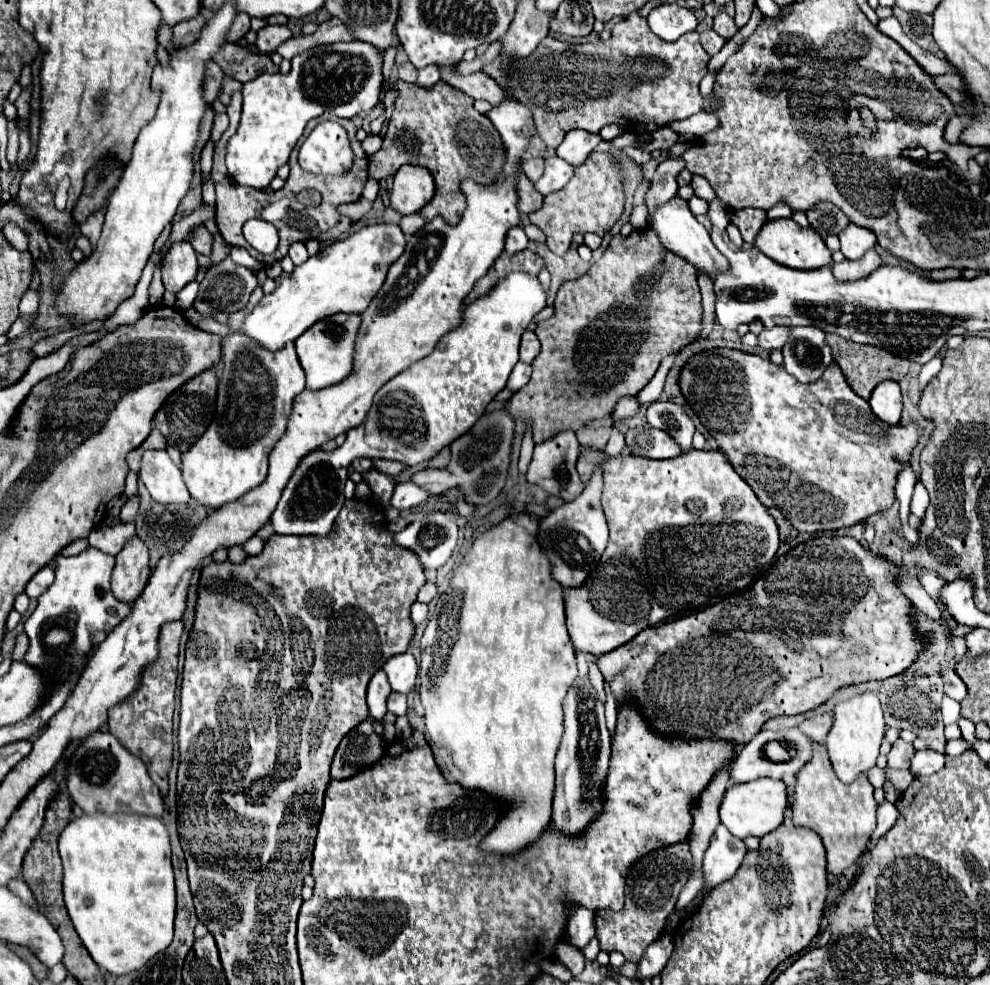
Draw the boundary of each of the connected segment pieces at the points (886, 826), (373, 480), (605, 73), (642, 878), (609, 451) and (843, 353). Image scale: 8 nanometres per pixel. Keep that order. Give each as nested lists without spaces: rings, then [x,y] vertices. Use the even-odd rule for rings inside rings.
[[[888,801],[880,803],[878,805],[878,825],[876,825],[876,831],[872,833],[870,845],[874,845],[884,833],[888,833],[894,827],[896,819],[898,819],[898,809],[892,803],[888,803]]]
[[[376,469],[366,471],[362,477],[372,487],[374,501],[378,501],[380,505],[388,505],[390,503],[390,497],[392,497],[392,491],[394,491],[394,477],[388,477],[384,473],[378,473]]]
[[[630,13],[614,25],[610,41],[570,45],[546,37],[530,57],[512,61],[506,55],[498,55],[482,71],[534,113],[538,135],[548,147],[556,149],[572,129],[598,133],[604,125],[616,123],[624,131],[642,135],[702,111],[698,85],[708,73],[708,61],[710,55],[702,49],[696,31],[684,33],[678,41],[668,43],[650,31],[644,17]],[[544,107],[566,109],[548,111]]]
[[[680,843],[680,845],[670,845],[666,849],[660,849],[660,851],[654,851],[646,857],[642,857],[628,873],[628,881],[626,881],[626,905],[622,911],[614,913],[614,911],[606,911],[606,909],[600,909],[594,917],[596,921],[596,939],[600,941],[600,949],[602,951],[620,951],[628,961],[640,961],[642,953],[646,951],[646,947],[650,943],[654,943],[660,935],[662,935],[662,929],[664,929],[664,921],[668,919],[668,915],[674,911],[676,907],[676,901],[678,901],[678,895],[682,891],[682,887],[686,885],[686,881],[690,879],[690,873],[692,873],[692,865],[694,865],[694,859],[692,859],[692,853],[690,853],[690,847],[688,843]]]
[[[614,429],[608,445],[604,447],[604,455],[606,455],[606,457],[614,457],[614,455],[618,455],[622,449],[624,449],[624,437],[622,437],[622,433],[618,433],[618,429]]]
[[[826,335],[826,339],[828,339],[828,345],[832,349],[832,357],[840,365],[840,369],[842,369],[848,385],[862,399],[870,397],[870,393],[876,387],[876,383],[886,381],[886,379],[900,381],[908,373],[908,365],[910,363],[906,359],[902,359],[902,357],[896,357],[896,355],[888,353],[886,349],[880,349],[880,347],[874,347],[874,345],[858,345],[854,341],[842,339],[838,335]]]

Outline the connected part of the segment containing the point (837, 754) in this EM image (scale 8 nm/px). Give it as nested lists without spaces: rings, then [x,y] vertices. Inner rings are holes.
[[[862,693],[850,701],[842,701],[834,709],[834,725],[826,739],[826,749],[834,767],[834,773],[844,783],[852,783],[858,775],[876,765],[878,749],[884,741],[884,717],[876,693]]]

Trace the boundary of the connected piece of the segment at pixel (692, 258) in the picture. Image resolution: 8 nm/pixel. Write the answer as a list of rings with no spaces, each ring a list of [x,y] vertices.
[[[672,197],[668,203],[658,205],[656,213],[654,213],[654,221],[652,221],[652,229],[658,233],[662,245],[680,255],[682,259],[690,261],[690,265],[694,265],[698,271],[706,273],[708,277],[716,277],[718,273],[730,271],[730,265],[726,261],[726,257],[722,257],[722,253],[718,253],[718,249],[714,247],[710,233],[696,221],[696,217],[692,215],[692,211],[688,209],[688,203],[680,197]]]

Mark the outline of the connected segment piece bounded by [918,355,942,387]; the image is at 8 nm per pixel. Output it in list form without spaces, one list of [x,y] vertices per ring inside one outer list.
[[[936,355],[934,359],[930,359],[924,367],[922,367],[922,373],[920,373],[920,385],[924,387],[934,375],[938,375],[938,371],[940,371],[940,365],[942,365],[942,357],[940,355]]]

